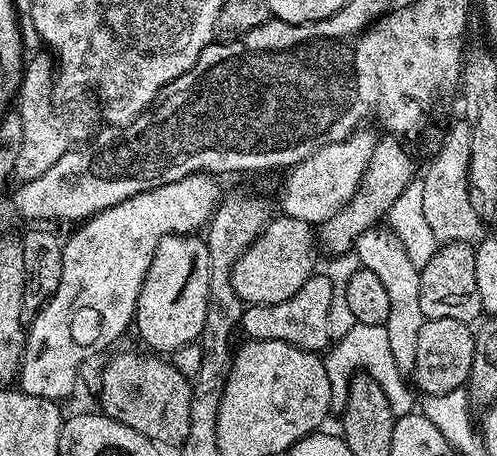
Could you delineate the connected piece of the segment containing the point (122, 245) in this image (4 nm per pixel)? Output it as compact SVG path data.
M194 173L180 181L126 197L121 203L86 218L76 228L80 229L68 241L62 242L61 283L57 283L55 294L39 308L26 326L27 338L17 378L18 388L22 392L44 397L46 401L62 402L62 397L74 391L79 368L94 353L109 348L126 329L132 328L139 292L159 240L162 237L194 234L210 222L211 214L221 200L219 185L215 181L218 180L214 176Z

